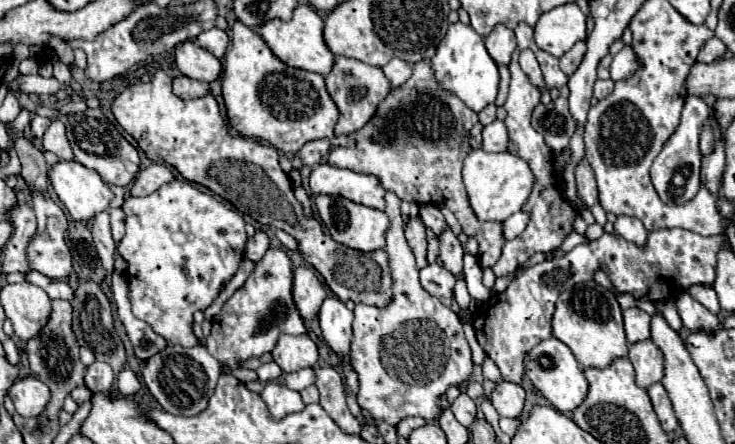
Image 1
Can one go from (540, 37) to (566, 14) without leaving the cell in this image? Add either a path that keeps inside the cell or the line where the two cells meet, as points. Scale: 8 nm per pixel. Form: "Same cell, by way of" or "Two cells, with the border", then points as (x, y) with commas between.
Same cell, by way of (560, 30)

